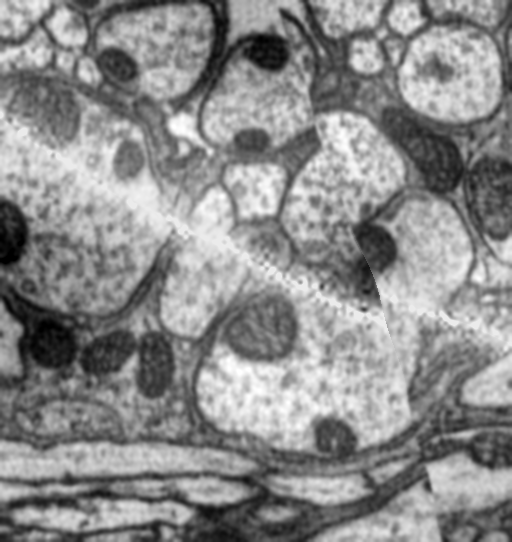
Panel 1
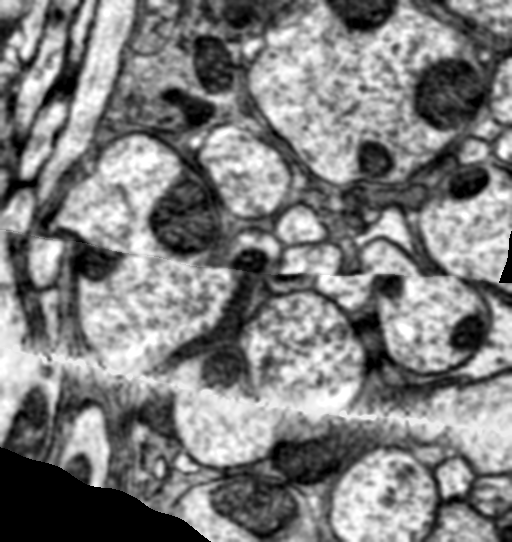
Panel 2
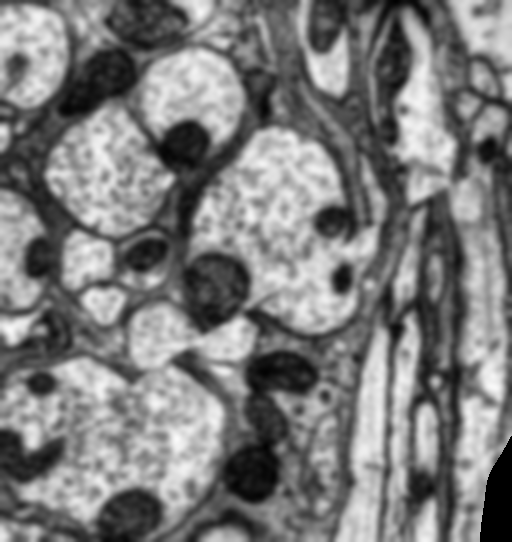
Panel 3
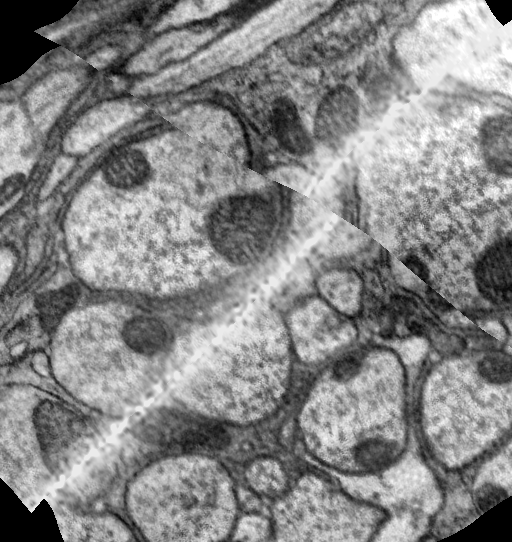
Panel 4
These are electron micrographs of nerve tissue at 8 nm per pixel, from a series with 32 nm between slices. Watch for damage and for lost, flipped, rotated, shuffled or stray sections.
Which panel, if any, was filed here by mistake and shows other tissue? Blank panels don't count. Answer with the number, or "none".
none

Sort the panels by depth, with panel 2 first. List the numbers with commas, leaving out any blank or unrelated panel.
2, 4, 1, 3

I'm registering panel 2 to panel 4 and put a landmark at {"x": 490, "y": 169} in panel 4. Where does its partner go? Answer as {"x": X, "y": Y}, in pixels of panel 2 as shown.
{"x": 364, "y": 29}

